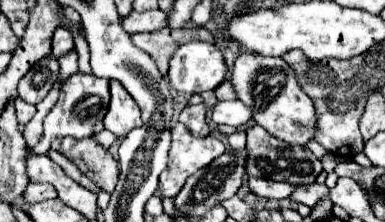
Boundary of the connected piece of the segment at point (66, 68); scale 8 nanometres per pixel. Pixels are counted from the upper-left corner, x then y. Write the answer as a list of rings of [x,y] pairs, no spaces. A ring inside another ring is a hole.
[[[76,48],[70,50],[70,54],[66,52],[66,56],[60,56],[58,62],[60,62],[60,78],[64,82],[68,76],[78,72],[78,52],[76,52]]]

